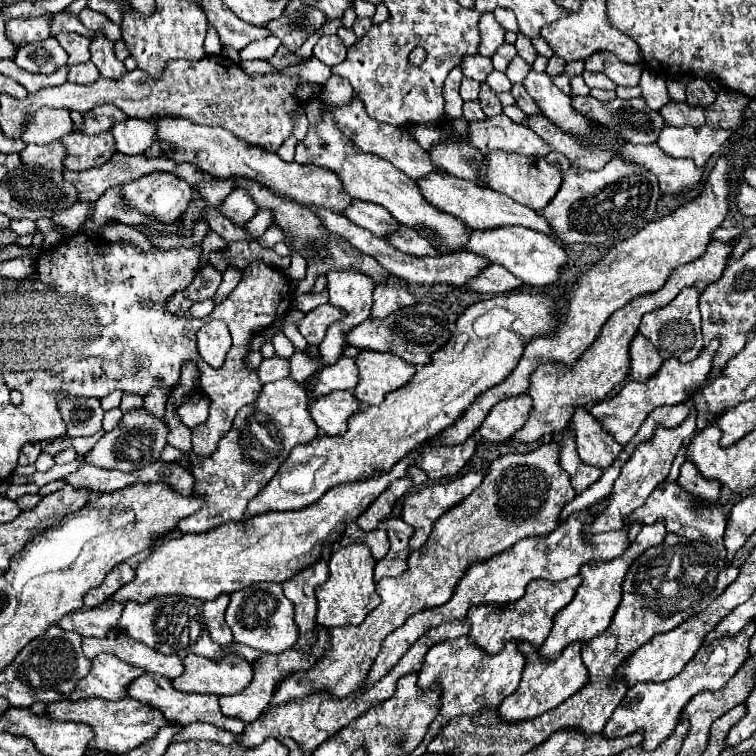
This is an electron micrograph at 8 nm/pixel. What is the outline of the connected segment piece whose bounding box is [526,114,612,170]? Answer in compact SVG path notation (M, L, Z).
M528 116L526 124L532 132L536 132L554 152L564 154L570 160L570 166L584 168L584 170L600 170L606 162L610 162L612 154L606 148L590 148L582 146L580 140L566 136L562 130L558 130L546 116Z

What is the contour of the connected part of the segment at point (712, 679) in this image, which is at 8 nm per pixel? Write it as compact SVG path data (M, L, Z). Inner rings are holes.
M754 622L746 624L746 628L742 628L742 632L738 632L736 636L720 638L718 642L710 646L710 650L700 648L694 660L690 660L690 664L686 664L686 668L678 676L674 676L674 680L666 680L660 684L632 686L622 698L622 702L618 704L618 708L614 710L612 718L606 722L606 728L602 730L602 734L618 738L618 736L634 734L634 732L644 732L644 740L640 748L656 748L662 740L666 740L674 732L680 710L686 706L686 702L690 702L692 696L696 696L698 692L706 692L706 690L716 692L728 682L728 678L736 674L736 670L750 656L748 642L752 634L754 634Z

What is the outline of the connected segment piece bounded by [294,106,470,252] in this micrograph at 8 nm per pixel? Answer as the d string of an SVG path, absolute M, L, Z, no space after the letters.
M328 106L320 112L320 118L316 120L316 124L308 128L306 138L298 142L294 160L300 164L314 164L314 166L332 170L340 178L350 198L384 206L400 224L410 226L410 228L418 228L418 226L430 228L440 238L440 244L442 244L440 252L462 250L464 244L468 242L470 228L466 224L462 224L460 220L454 220L454 216L448 216L446 212L440 212L432 204L428 204L424 196L420 194L418 184L412 178L408 178L402 170L394 168L390 162L386 162L378 154L362 152L350 138L342 134Z

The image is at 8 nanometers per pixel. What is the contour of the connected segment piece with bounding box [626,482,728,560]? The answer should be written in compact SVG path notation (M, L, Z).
M662 482L652 494L650 498L644 502L644 506L636 508L628 518L626 518L626 526L634 524L634 522L644 522L644 524L656 524L658 520L662 520L666 524L668 532L674 532L678 536L684 536L688 540L700 540L704 542L720 554L720 558L726 560L726 548L723 548L723 531L726 529L728 521L728 513L724 513L718 506L708 504L708 506L696 506L694 500L690 500L690 496L678 486L678 484L670 484L670 482Z

